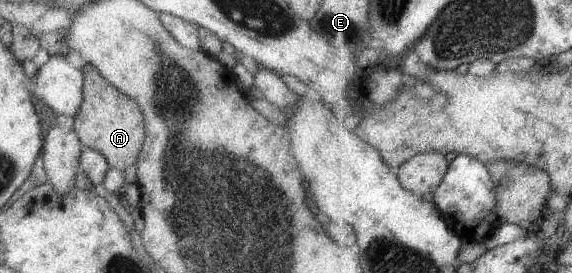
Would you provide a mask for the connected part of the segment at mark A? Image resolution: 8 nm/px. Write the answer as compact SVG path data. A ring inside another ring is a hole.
M86 63L81 67L83 74L82 85L82 104L78 108L78 112L73 116L73 129L79 138L82 147L95 150L98 154L105 157L106 162L112 168L123 171L128 166L135 166L137 154L139 153L142 142L144 142L145 124L143 114L138 105L129 96L122 94L116 90L90 63Z

